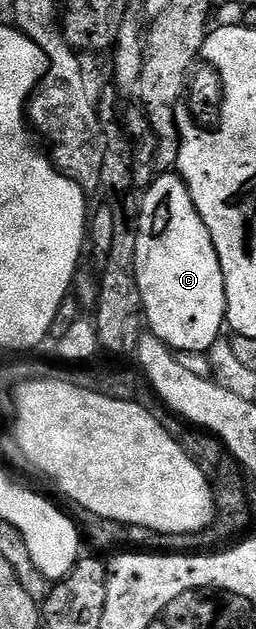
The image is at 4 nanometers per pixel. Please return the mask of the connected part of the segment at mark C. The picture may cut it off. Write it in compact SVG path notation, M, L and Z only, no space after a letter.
M176 172L155 176L144 203L139 203L136 228L136 279L146 326L169 350L204 356L222 336L228 316L222 264L183 178Z

